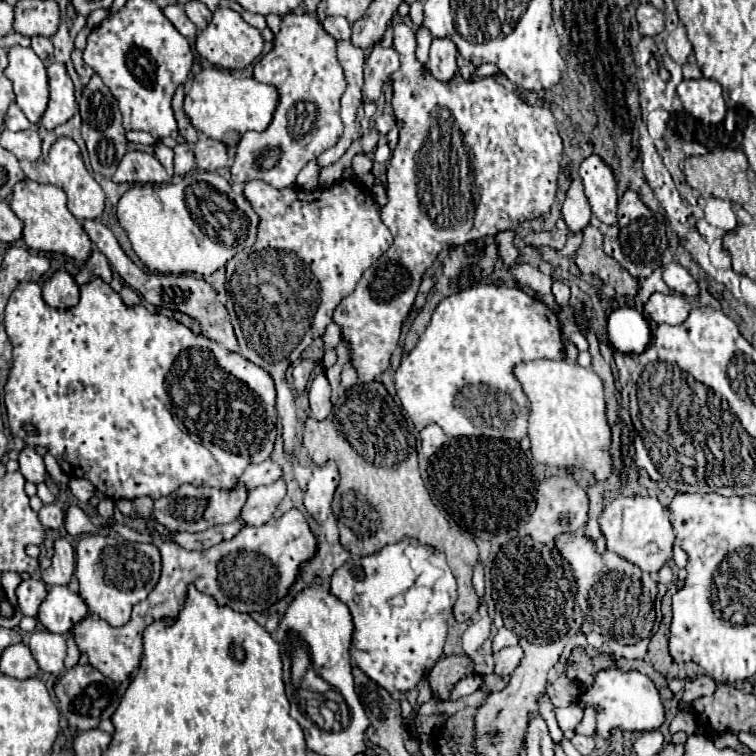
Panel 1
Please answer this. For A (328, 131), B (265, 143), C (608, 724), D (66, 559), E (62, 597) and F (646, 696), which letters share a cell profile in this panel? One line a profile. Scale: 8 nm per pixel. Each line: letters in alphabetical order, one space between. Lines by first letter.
A B
C F
D
E

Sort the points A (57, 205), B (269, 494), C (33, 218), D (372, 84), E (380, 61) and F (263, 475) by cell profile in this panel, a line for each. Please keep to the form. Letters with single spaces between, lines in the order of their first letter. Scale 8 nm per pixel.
A C
B
D E
F

